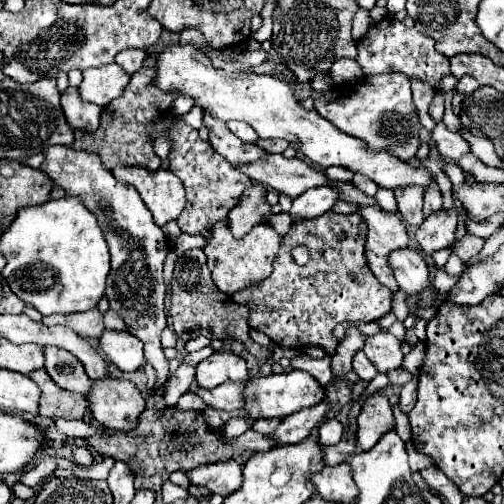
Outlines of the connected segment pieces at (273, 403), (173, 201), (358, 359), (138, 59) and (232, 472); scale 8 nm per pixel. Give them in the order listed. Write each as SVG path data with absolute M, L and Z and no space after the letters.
M285 371L271 373L267 377L253 377L245 387L245 411L251 419L271 419L287 417L303 407L311 407L323 399L321 385L305 371Z
M133 165L115 167L111 173L137 189L143 203L153 213L153 221L159 227L181 215L185 207L185 189L179 177L175 177L169 169L149 171Z
M357 351L353 355L353 371L363 379L363 381L371 381L377 375L377 369L371 365L371 361L367 361L363 351Z
M125 49L125 51L121 51L121 53L115 55L115 63L119 67L123 67L125 73L133 75L135 71L141 69L145 57L147 57L147 51L141 51L141 49Z
M219 461L211 465L201 465L185 473L193 485L207 487L211 493L219 493L223 497L231 495L241 485L241 465L231 461Z

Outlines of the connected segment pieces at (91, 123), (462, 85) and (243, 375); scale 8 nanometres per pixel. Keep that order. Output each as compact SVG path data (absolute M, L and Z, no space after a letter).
M69 87L61 95L61 107L65 113L65 119L71 129L83 131L85 135L95 133L99 129L99 117L101 117L101 107L91 105L87 101L81 101L77 89Z
M463 77L463 79L459 79L459 83L457 83L457 91L461 93L461 95L469 95L469 93L473 93L475 89L479 89L481 85L479 85L479 81L475 81L473 77Z
M213 353L197 365L195 379L205 389L213 389L225 381L243 381L247 379L247 365L235 353Z

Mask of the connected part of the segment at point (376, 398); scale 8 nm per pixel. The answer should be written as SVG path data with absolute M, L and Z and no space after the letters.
M381 393L371 395L361 407L357 425L357 445L361 451L367 451L375 445L375 441L379 441L383 433L387 433L387 429L393 429L395 425L389 399Z

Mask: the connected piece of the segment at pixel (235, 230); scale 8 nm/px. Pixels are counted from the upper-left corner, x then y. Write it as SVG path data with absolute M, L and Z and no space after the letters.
M255 183L239 197L239 203L229 211L229 229L235 239L241 239L247 231L251 231L253 225L261 221L261 217L269 215L269 205L263 197L265 187Z

